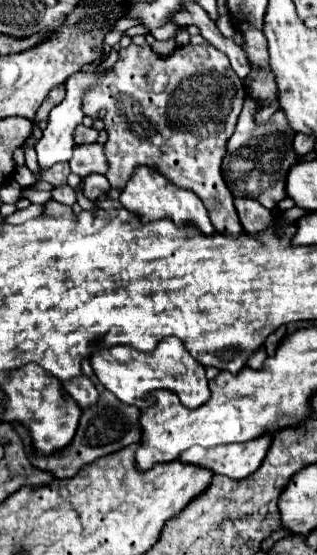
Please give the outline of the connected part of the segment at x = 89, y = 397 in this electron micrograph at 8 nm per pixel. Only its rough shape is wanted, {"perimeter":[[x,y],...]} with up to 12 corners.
{"perimeter":[[87,376],[63,384],[81,410],[99,402],[99,392]]}

